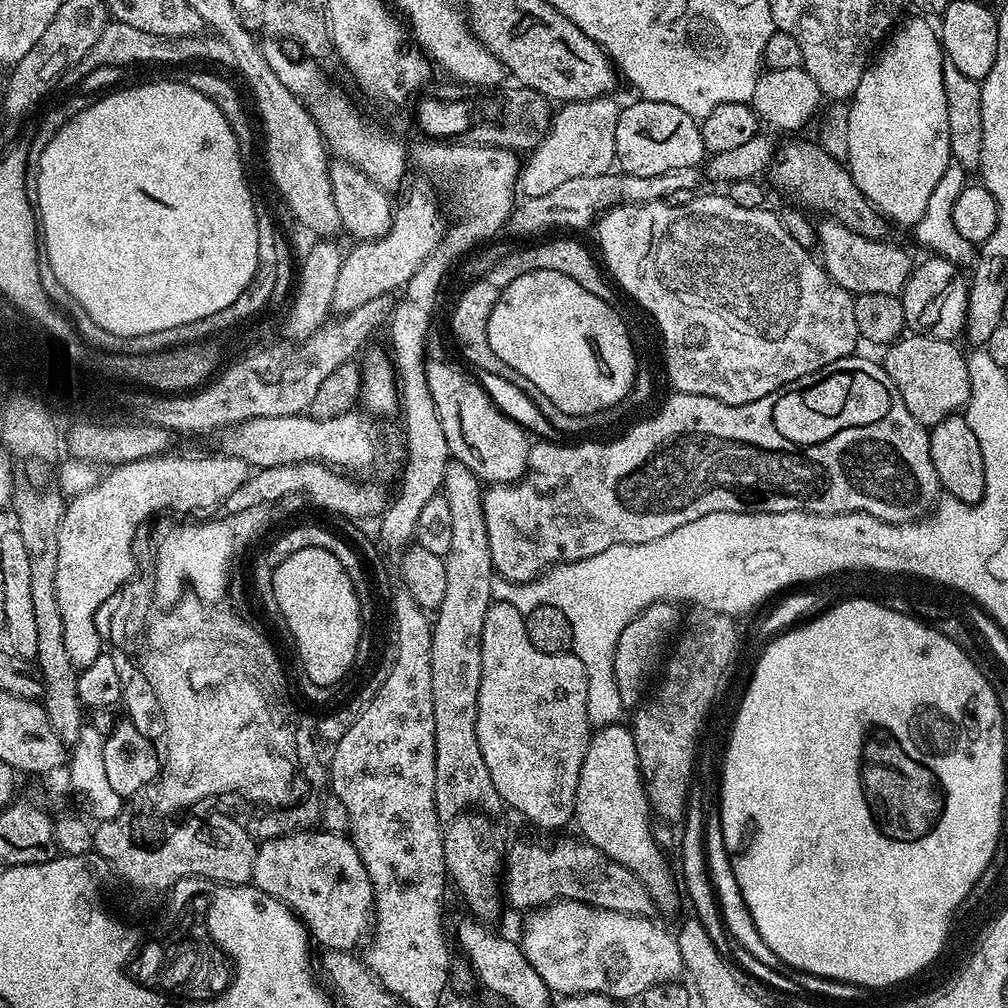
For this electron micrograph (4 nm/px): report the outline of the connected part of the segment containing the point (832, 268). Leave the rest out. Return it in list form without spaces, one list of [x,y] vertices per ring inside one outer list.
[[[823,219],[817,225],[818,256],[827,274],[836,284],[857,296],[862,293],[899,295],[903,291],[914,260],[902,248],[886,240],[868,239],[847,230],[837,220]]]

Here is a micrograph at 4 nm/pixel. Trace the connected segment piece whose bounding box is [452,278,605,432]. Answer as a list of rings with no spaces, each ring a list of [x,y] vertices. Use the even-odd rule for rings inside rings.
[[[480,278],[477,284],[472,284],[460,296],[460,301],[456,304],[456,309],[452,312],[452,336],[460,342],[460,352],[477,368],[480,372],[489,372],[492,376],[497,376],[500,380],[505,380],[508,384],[513,384],[554,427],[560,432],[588,432],[591,428],[600,428],[604,424],[605,417],[600,414],[590,416],[571,416],[562,410],[558,410],[558,406],[554,406],[554,402],[550,402],[550,398],[546,398],[546,394],[542,394],[542,390],[538,390],[538,386],[534,386],[534,382],[530,382],[530,378],[522,378],[522,374],[518,374],[518,370],[510,370],[510,366],[506,366],[506,362],[502,362],[502,358],[498,358],[498,354],[494,354],[494,350],[490,350],[490,338],[488,337],[488,323],[490,322],[490,310],[494,310],[498,290],[494,286],[490,286],[487,278]]]

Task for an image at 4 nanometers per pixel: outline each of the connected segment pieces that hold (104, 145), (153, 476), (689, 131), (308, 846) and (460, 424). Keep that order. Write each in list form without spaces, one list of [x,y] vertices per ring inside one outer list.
[[[156,80],[153,84],[122,87],[93,99],[92,108],[84,106],[80,114],[69,118],[50,140],[50,144],[42,151],[41,162],[37,166],[38,196],[34,204],[38,209],[38,216],[46,218],[48,249],[54,262],[55,277],[70,294],[80,296],[80,301],[88,304],[88,312],[94,313],[96,320],[101,320],[104,329],[154,330],[157,334],[164,334],[170,322],[174,322],[180,330],[185,325],[195,325],[195,320],[204,320],[215,312],[223,314],[247,293],[256,269],[260,266],[256,225],[258,204],[257,201],[252,201],[252,192],[248,189],[247,178],[244,177],[246,164],[239,156],[234,130],[230,130],[230,122],[226,122],[222,110],[218,110],[218,106],[214,106],[214,102],[206,98],[206,94],[198,94],[198,90],[194,90],[186,82],[180,81],[179,84],[176,80]]]
[[[223,454],[200,457],[172,455],[147,456],[145,460],[131,460],[125,464],[115,465],[111,470],[103,473],[102,478],[97,481],[92,489],[71,497],[67,501],[62,526],[58,530],[58,575],[54,577],[54,590],[58,594],[58,611],[62,614],[62,638],[66,642],[66,654],[70,656],[70,662],[77,670],[90,666],[90,662],[94,662],[94,658],[98,658],[102,651],[102,641],[97,638],[96,632],[92,632],[92,608],[96,608],[96,604],[100,604],[100,600],[104,600],[104,596],[108,596],[108,592],[112,592],[112,588],[116,588],[116,584],[120,584],[120,580],[124,580],[124,576],[128,576],[128,572],[131,571],[130,561],[128,560],[128,540],[132,540],[132,528],[136,528],[136,520],[140,520],[140,516],[144,516],[147,512],[152,512],[152,508],[160,508],[160,504],[166,505],[169,510],[176,514],[188,512],[191,508],[212,508],[215,504],[216,507],[223,505],[224,500],[230,498],[230,494],[234,494],[234,490],[238,490],[240,484],[247,482],[250,475],[250,466],[242,458],[234,458]]]
[[[643,98],[637,104],[621,107],[616,131],[616,158],[619,167],[630,175],[666,174],[682,166],[696,166],[706,153],[700,125],[686,110],[670,106],[666,102],[654,102]]]
[[[297,831],[288,836],[263,841],[256,850],[251,883],[292,909],[308,929],[309,937],[317,945],[321,944],[321,949],[333,952],[355,949],[355,944],[363,936],[365,939],[373,927],[374,901],[370,874],[366,874],[366,866],[362,866],[362,858],[358,858],[358,850],[353,846],[351,839],[339,832]]]
[[[428,360],[427,365],[426,382],[430,382],[430,395],[438,410],[438,422],[442,422],[442,434],[446,434],[451,459],[466,465],[485,485],[515,484],[528,468],[527,434],[500,412],[482,385],[475,384],[452,362]]]

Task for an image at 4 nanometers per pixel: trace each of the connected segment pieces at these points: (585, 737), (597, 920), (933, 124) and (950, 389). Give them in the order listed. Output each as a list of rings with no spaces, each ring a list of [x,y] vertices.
[[[493,601],[488,608],[486,618],[483,619],[482,630],[482,679],[478,690],[478,717],[475,722],[475,730],[478,735],[478,744],[481,747],[482,758],[486,761],[486,768],[490,772],[490,780],[494,788],[498,790],[501,801],[508,807],[512,806],[536,825],[552,830],[560,828],[564,824],[571,823],[575,813],[576,794],[578,786],[578,774],[581,773],[582,761],[589,748],[589,738],[592,727],[589,716],[586,714],[586,670],[580,659],[573,652],[561,654],[544,653],[532,645],[526,632],[525,615],[517,610],[517,607],[508,601]]]
[[[562,899],[537,907],[525,916],[528,917],[524,920],[524,937],[519,937],[518,940],[524,957],[530,966],[534,966],[534,970],[538,970],[538,974],[542,974],[542,982],[546,982],[548,989],[561,997],[597,992],[623,1002],[631,996],[643,997],[650,986],[676,982],[685,975],[675,935],[671,931],[667,932],[662,925],[655,924],[655,919],[596,908],[583,904],[582,901]]]
[[[919,14],[913,17],[913,20],[905,19],[883,41],[879,49],[880,57],[871,61],[862,74],[862,82],[858,82],[850,98],[847,135],[849,154],[846,161],[848,173],[864,197],[893,225],[908,226],[915,226],[918,218],[922,218],[922,210],[926,210],[926,201],[930,199],[934,186],[938,186],[938,178],[942,178],[946,166],[953,163],[946,90],[942,82],[946,63],[944,49],[940,46],[940,37],[933,21]]]
[[[905,335],[894,344],[887,345],[888,352],[882,357],[886,374],[898,386],[906,410],[918,418],[918,422],[931,426],[948,416],[959,413],[970,398],[970,374],[965,353],[956,349],[950,340],[935,340],[929,336]]]

